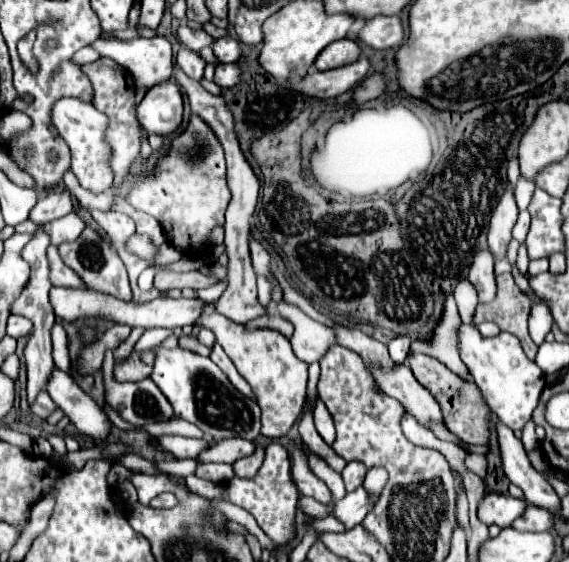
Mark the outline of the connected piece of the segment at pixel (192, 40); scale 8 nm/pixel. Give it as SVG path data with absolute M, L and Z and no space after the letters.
M184 23L178 27L176 35L178 35L178 41L180 41L184 47L192 49L192 51L200 51L202 47L212 47L212 43L214 43L214 39L212 39L206 31L190 29L190 27L184 25Z

